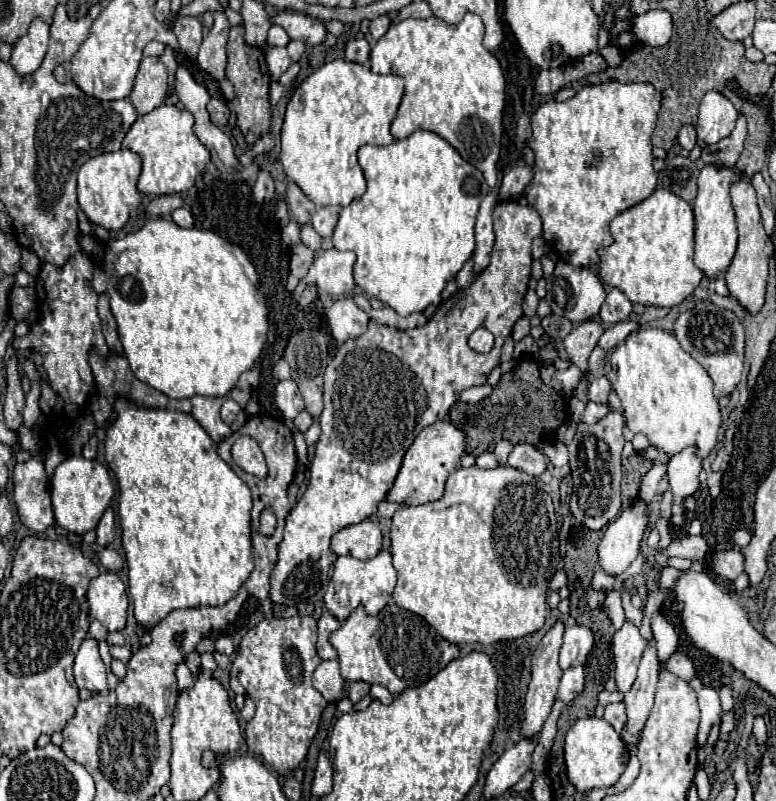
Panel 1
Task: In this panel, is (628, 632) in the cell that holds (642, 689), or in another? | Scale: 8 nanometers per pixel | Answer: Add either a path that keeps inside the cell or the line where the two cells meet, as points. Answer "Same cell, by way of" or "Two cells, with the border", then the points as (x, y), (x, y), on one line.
Two cells, with the border (623, 693), (628, 692), (636, 681), (638, 666), (646, 649), (647, 642)

